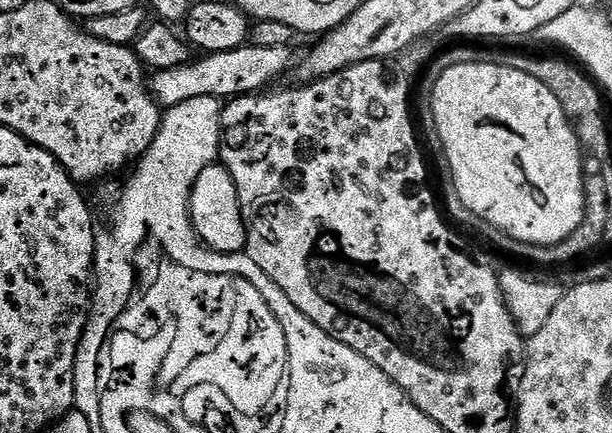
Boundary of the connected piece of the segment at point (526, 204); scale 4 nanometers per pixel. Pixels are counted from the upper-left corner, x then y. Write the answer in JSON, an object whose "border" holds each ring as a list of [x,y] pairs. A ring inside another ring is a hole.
{"border":[[[498,61],[483,62],[462,63],[461,65],[453,65],[453,69],[445,69],[445,73],[441,73],[441,77],[437,77],[437,81],[429,92],[433,121],[439,134],[438,146],[443,147],[443,155],[447,158],[447,167],[451,170],[452,181],[455,182],[452,183],[453,189],[459,194],[461,201],[465,201],[465,209],[469,209],[477,217],[489,221],[489,225],[493,225],[496,232],[529,245],[560,243],[565,237],[569,237],[569,233],[573,233],[577,229],[577,225],[581,223],[585,213],[585,193],[583,192],[585,186],[585,178],[583,179],[585,151],[580,146],[571,123],[567,120],[565,113],[562,112],[561,103],[557,101],[557,97],[553,97],[553,93],[549,93],[549,89],[545,89],[545,85],[541,85],[541,81],[537,81],[537,77],[533,77],[521,69],[501,65]]]}

